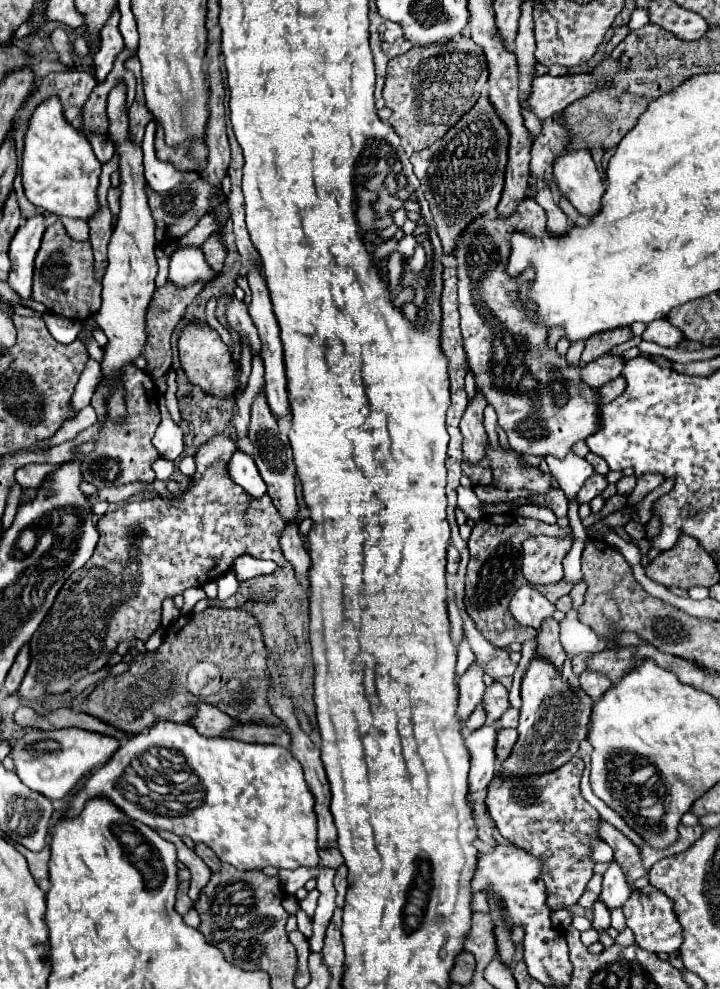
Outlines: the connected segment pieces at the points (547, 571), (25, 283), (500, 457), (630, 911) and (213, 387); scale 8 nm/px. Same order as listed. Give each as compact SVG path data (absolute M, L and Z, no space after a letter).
M534 536L522 544L522 574L530 584L550 584L562 580L562 558L570 550L568 538Z
M38 214L26 224L20 224L16 230L12 242L10 242L10 274L8 274L8 284L22 296L30 298L32 296L32 270L34 270L34 258L40 248L42 234L46 230L46 214Z
M486 444L486 454L478 462L462 462L462 472L470 478L472 490L480 498L480 502L492 502L492 504L504 504L514 500L528 500L536 494L546 494L552 488L552 476L544 474L536 466L530 466L522 454L510 450L506 452L502 446L492 448L492 444Z
M646 886L642 890L634 890L630 900L624 904L622 908L624 916L626 916L626 924L628 928L634 932L636 936L636 944L648 952L654 952L654 954L660 954L660 952L666 952L666 954L672 954L680 948L682 944L682 926L676 918L676 912L672 910L672 900L656 890L654 886Z
M190 320L178 338L178 356L182 370L186 372L188 380L202 386L202 390L208 390L214 396L232 396L238 388L238 368L228 352L228 346L222 342L216 330L212 330L206 322Z

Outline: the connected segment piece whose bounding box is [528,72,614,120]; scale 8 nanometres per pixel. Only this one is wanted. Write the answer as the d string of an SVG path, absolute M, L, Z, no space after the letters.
M590 72L584 74L564 74L564 76L536 76L532 82L532 94L528 98L528 104L532 106L532 112L546 120L558 112L562 112L572 102L592 94L594 90L602 90L612 86L612 78L596 78Z

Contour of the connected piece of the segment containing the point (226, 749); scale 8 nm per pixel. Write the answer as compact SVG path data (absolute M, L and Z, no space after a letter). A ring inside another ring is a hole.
M158 722L156 726L132 736L128 740L128 744L122 744L118 748L118 752L112 756L112 760L104 766L100 766L94 774L90 774L86 778L86 782L76 790L76 798L72 798L68 812L64 814L66 818L76 818L82 810L84 804L92 798L106 798L110 800L114 806L118 806L124 814L128 814L128 818L138 820L146 826L152 828L162 828L168 832L174 832L176 836L190 836L194 842L204 842L206 846L210 846L216 856L222 862L232 864L238 870L260 870L266 866L274 866L274 868L300 868L300 866L316 866L318 864L318 846L316 846L316 812L314 812L314 794L310 792L304 774L302 774L302 766L300 762L290 754L290 750L276 746L276 744L246 744L246 742L232 742L232 738L206 738L196 734L196 728L192 724L172 724L172 722Z

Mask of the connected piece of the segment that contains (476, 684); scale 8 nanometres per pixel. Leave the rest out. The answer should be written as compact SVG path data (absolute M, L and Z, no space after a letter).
M472 664L460 678L458 678L458 688L460 688L460 702L458 702L458 716L460 720L466 720L472 710L482 702L484 696L484 666L482 664Z

